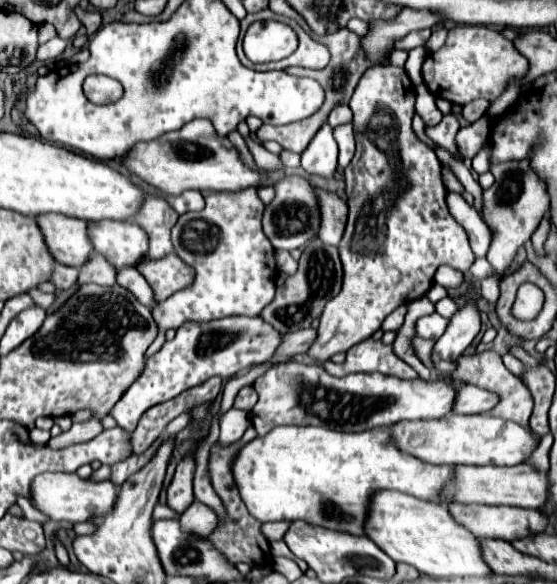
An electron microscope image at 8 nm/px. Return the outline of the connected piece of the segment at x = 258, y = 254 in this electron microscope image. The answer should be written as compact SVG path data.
M247 189L239 193L205 193L205 209L195 213L185 213L173 227L171 241L175 253L195 269L195 281L191 287L171 295L159 309L153 309L153 317L159 325L156 339L146 351L146 359L156 353L165 342L167 329L177 329L185 321L213 321L231 315L247 315L257 317L273 299L275 299L275 277L277 277L277 263L275 263L275 249L265 237L261 229L261 215L263 215L263 201L257 195L257 189Z

